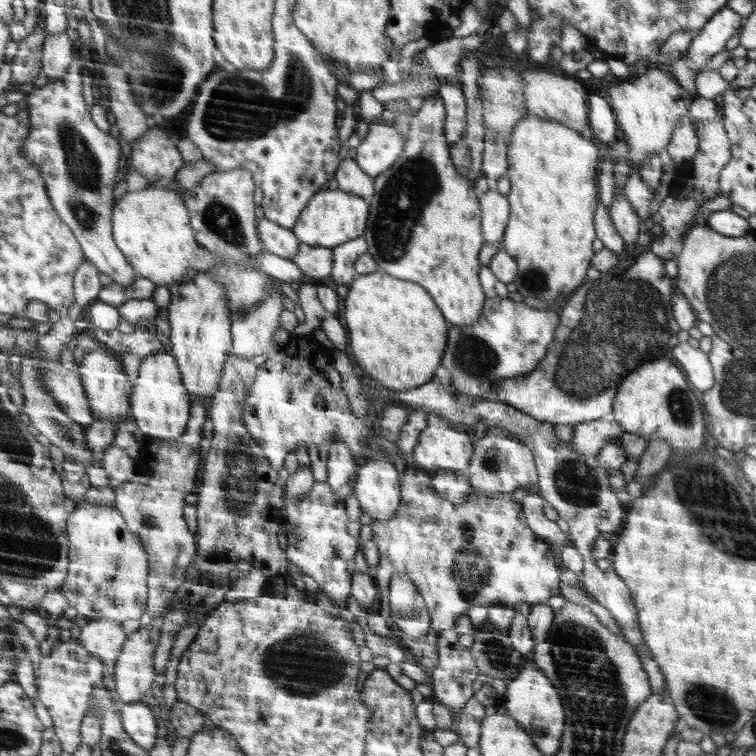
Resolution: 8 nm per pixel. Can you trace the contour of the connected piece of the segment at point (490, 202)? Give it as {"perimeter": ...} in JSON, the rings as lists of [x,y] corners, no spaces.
{"perimeter":[[[489,190],[480,198],[483,209],[484,238],[488,242],[502,242],[508,222],[508,200],[496,190]]]}

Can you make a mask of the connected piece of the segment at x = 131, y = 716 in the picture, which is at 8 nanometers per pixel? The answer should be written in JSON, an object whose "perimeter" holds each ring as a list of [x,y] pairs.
{"perimeter":[[[147,698],[134,704],[124,704],[122,716],[128,734],[142,748],[151,751],[156,747],[160,736],[160,724]]]}

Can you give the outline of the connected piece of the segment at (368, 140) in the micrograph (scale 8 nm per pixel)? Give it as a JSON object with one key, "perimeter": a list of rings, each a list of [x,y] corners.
{"perimeter":[[[388,122],[371,124],[368,136],[356,148],[356,164],[373,179],[390,168],[404,151],[402,135]]]}

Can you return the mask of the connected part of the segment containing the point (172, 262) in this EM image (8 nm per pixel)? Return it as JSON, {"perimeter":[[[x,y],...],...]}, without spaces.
{"perimeter":[[[148,186],[141,192],[126,193],[115,206],[115,238],[139,274],[159,285],[178,283],[188,268],[206,271],[218,265],[216,254],[196,244],[188,222],[186,200],[164,186]]]}

